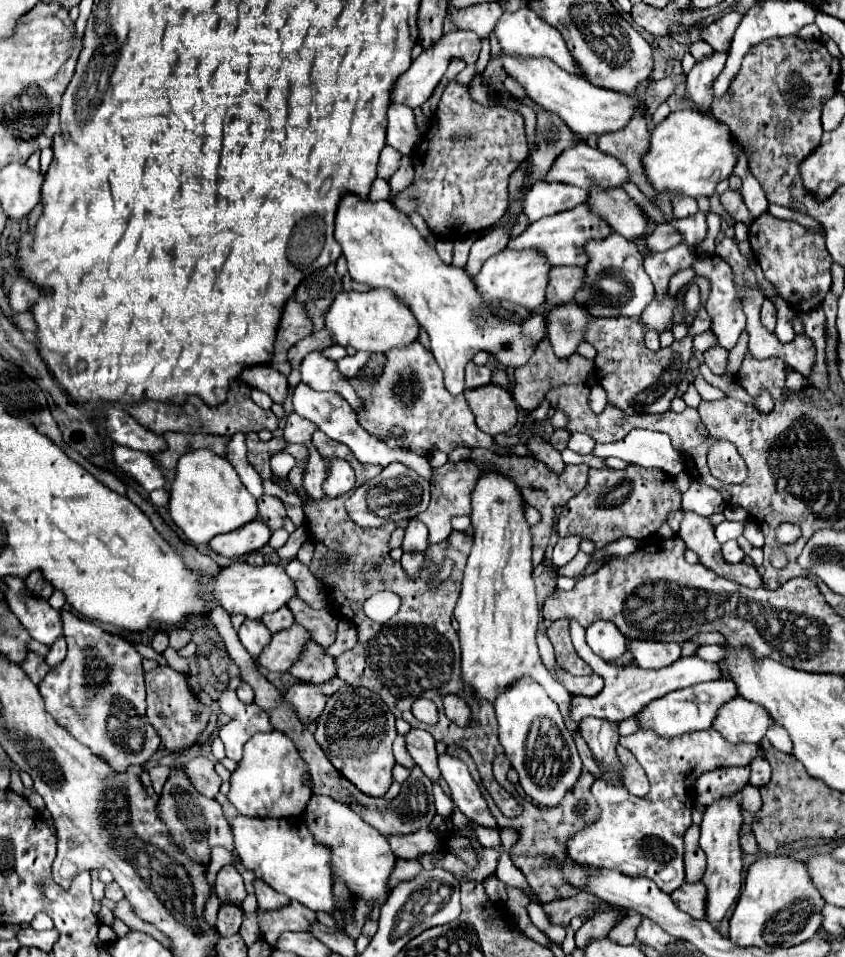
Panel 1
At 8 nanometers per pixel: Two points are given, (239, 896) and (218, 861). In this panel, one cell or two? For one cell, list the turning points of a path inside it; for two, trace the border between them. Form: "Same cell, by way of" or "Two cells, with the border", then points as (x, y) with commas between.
Two cells, with the border (213, 886), (215, 880), (217, 880), (217, 874), (219, 873), (219, 870), (221, 870), (223, 866), (233, 865)

